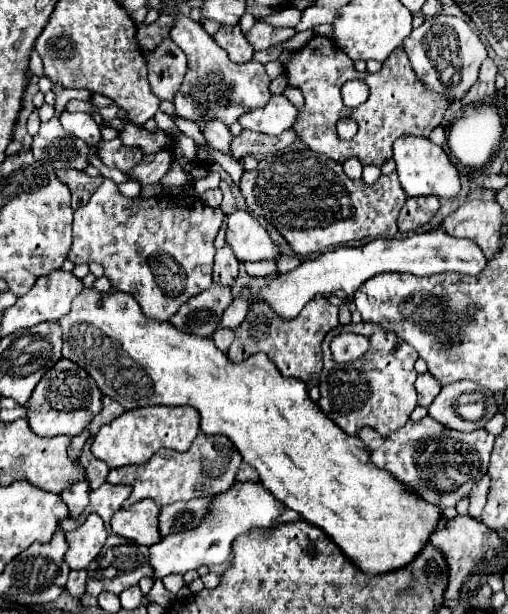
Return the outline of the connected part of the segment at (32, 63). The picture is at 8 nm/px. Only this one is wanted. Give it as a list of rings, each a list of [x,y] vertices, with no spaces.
[[[35,49],[32,50],[29,57],[29,70],[32,72],[32,74],[37,75],[39,78],[46,77],[43,71],[42,59]]]

